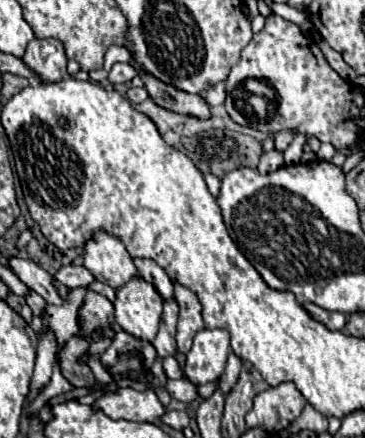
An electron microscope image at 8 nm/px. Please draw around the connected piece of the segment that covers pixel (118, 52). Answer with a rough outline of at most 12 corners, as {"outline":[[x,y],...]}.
{"outline":[[111,45],[105,53],[105,71],[119,61],[131,61],[123,45]]}

